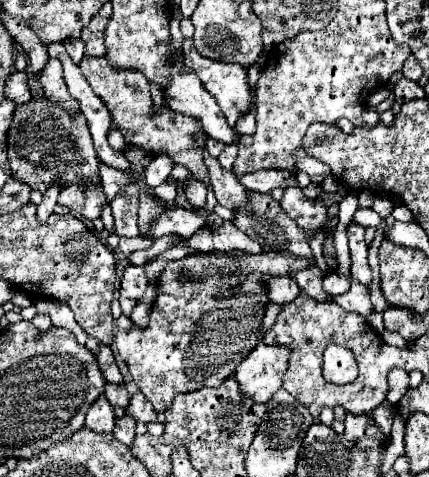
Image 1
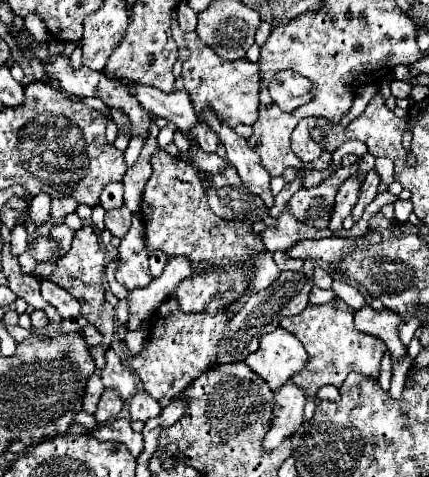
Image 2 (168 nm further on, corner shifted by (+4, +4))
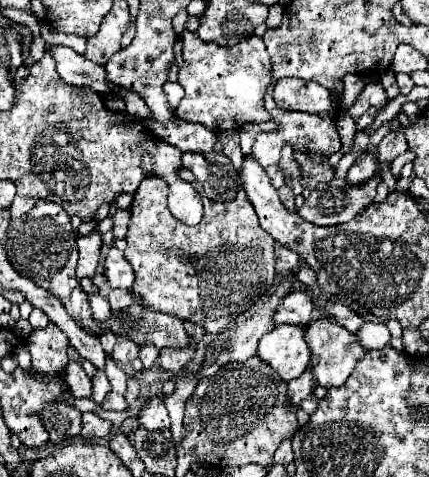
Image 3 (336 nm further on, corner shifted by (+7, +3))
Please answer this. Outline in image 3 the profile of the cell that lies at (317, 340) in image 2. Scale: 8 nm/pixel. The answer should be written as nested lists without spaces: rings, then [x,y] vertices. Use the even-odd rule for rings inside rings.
[[[319,317],[315,321],[311,321],[309,325],[303,327],[305,333],[305,341],[311,349],[311,373],[315,377],[317,385],[323,387],[339,387],[345,383],[345,379],[349,377],[349,373],[353,371],[355,363],[363,357],[363,353],[367,353],[369,349],[363,347],[357,337],[353,333],[349,333],[345,327],[337,325],[335,321],[329,321],[327,317]]]

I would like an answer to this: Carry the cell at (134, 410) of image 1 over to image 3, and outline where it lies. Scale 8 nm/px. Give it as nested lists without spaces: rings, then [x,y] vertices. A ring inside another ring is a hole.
[[[149,397],[147,401],[143,401],[137,421],[141,427],[145,427],[149,431],[169,429],[169,415],[165,413],[165,405],[163,405],[161,397]]]

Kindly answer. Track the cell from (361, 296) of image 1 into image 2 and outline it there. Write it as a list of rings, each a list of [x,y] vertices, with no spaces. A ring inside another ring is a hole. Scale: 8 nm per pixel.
[[[312,288],[312,292],[310,292],[310,300],[308,300],[308,304],[314,304],[314,306],[320,306],[320,304],[326,304],[326,302],[330,302],[330,300],[334,300],[334,292],[332,290],[320,290],[320,288]]]

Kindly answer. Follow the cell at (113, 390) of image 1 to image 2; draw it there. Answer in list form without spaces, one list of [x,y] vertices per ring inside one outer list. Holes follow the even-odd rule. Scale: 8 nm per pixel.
[[[106,390],[106,392],[102,394],[102,398],[100,398],[100,402],[98,402],[98,410],[94,412],[94,418],[96,418],[96,422],[102,426],[102,424],[106,424],[106,422],[112,422],[112,420],[118,416],[120,408],[122,408],[120,396],[116,396],[116,392]]]

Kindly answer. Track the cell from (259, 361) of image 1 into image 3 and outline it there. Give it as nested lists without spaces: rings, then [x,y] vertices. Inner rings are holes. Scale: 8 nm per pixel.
[[[279,325],[261,337],[257,357],[271,365],[281,381],[289,383],[305,373],[311,351],[305,345],[303,329],[299,325]]]

